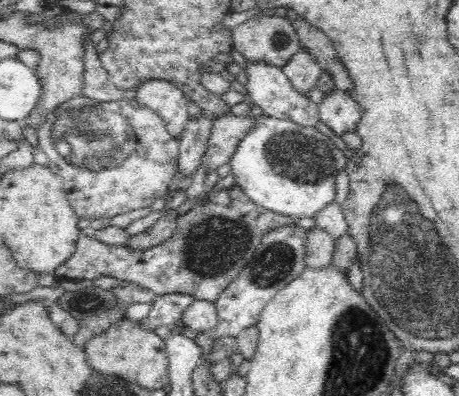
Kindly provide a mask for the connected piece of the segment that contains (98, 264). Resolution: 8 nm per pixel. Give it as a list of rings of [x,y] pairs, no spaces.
[[[239,184],[232,185],[226,192],[230,197],[228,204],[195,204],[177,219],[173,236],[148,248],[107,244],[81,232],[75,253],[58,267],[54,275],[69,280],[113,276],[136,283],[158,296],[190,295],[195,300],[214,303],[243,271],[269,231],[298,223],[294,217],[259,207],[247,197]]]

